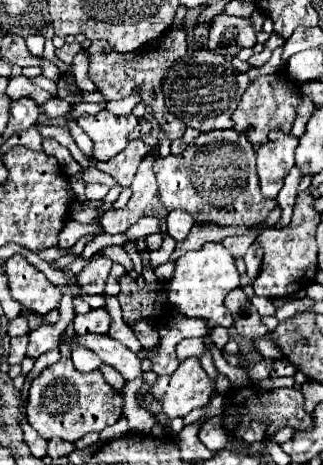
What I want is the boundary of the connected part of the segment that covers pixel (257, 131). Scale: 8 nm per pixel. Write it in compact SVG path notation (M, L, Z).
M272 74L272 76L260 76L256 78L250 88L246 90L246 94L242 96L238 108L232 114L234 120L234 130L246 134L246 138L260 146L266 142L266 136L270 130L282 130L282 132L290 132L292 122L296 118L296 106L300 100L300 86L298 82L294 82L288 74Z

